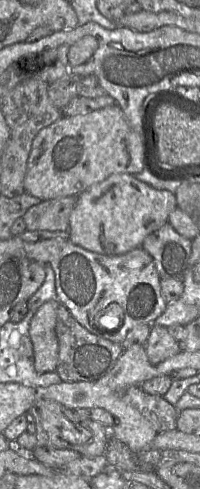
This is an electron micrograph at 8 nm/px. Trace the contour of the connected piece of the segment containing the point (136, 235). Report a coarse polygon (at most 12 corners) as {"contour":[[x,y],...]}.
{"contour":[[115,173],[77,196],[69,240],[123,255],[168,222],[168,190]]}

